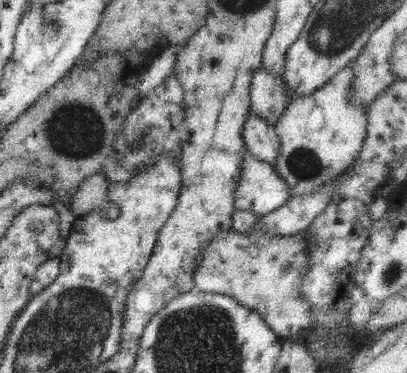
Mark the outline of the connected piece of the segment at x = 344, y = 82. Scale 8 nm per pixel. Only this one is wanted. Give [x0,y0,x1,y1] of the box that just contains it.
[274,63,367,195]

